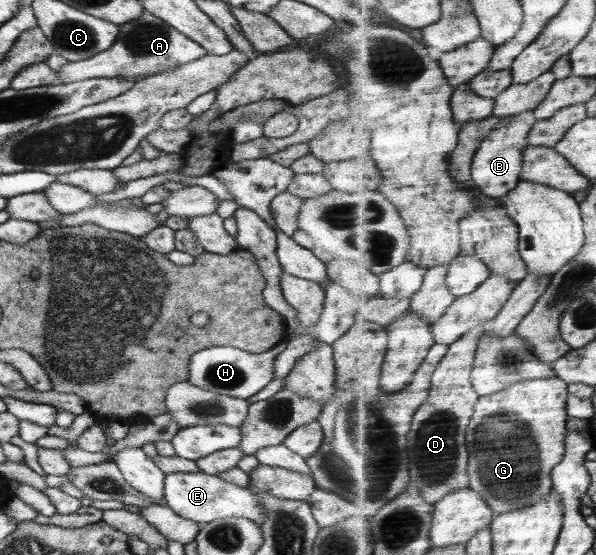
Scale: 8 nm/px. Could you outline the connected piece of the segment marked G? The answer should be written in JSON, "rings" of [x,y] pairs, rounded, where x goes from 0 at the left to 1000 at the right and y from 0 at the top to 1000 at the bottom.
{"rings":[[[919,679],[879,686],[834,710],[805,714],[784,786],[790,818],[789,877],[815,897],[832,930],[901,910],[931,879],[930,845],[951,816],[956,710],[956,690],[940,679]]]}

